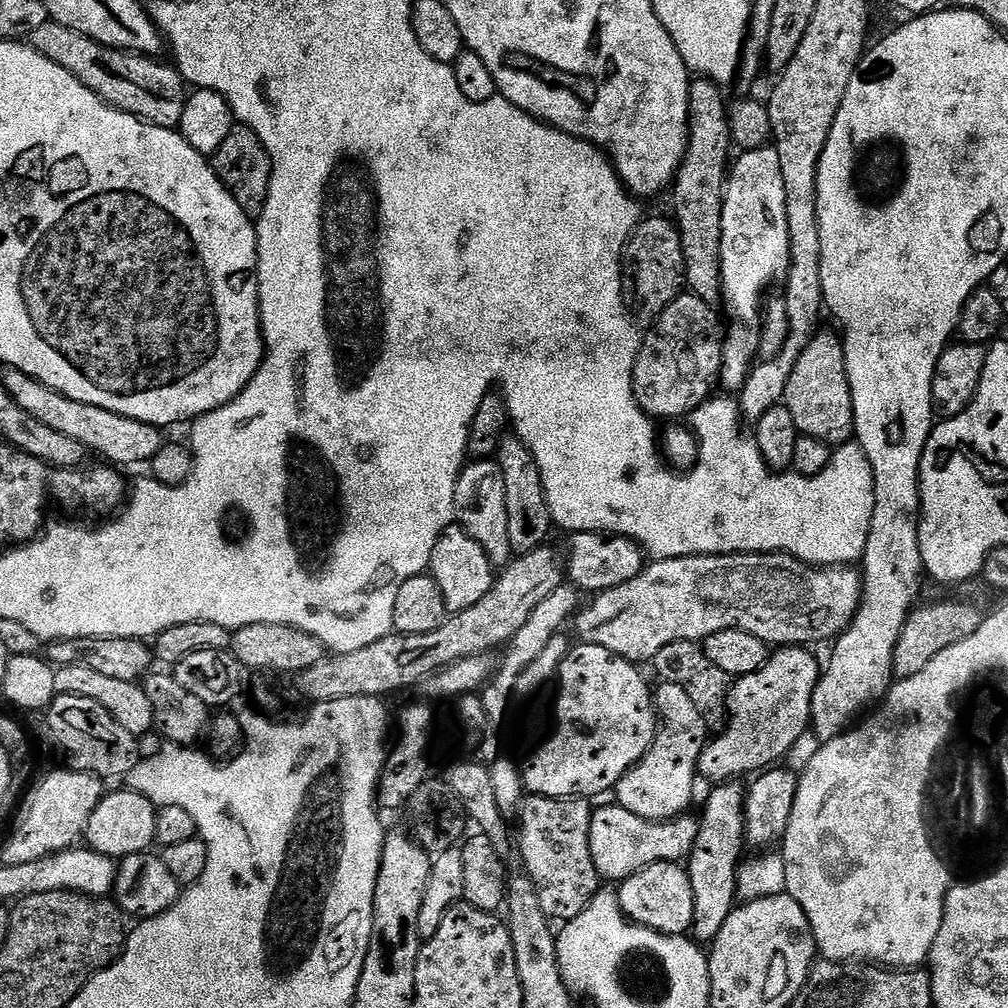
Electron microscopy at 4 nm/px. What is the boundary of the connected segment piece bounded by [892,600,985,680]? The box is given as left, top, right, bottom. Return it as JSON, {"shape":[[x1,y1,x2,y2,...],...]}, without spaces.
{"shape":[[940,600,937,604,924,604,912,609,908,621,902,626,902,634,898,638,898,646,892,659,893,673,899,679,905,680,918,674,930,662,934,662,937,654,954,646,954,642,962,642,962,638,970,638,978,626,982,626,985,613,979,612,972,604,964,600]]}

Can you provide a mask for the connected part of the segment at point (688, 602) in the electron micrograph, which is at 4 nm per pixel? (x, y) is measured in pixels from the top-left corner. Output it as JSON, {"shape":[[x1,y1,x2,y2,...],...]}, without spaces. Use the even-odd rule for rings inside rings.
{"shape":[[784,552,683,556,649,563,638,578,630,578,630,582,622,582,622,586,599,593,593,604,585,603,574,617,575,639,581,644,606,646,606,650,633,662,655,661,658,650,662,650,662,646,670,646,670,642,703,642,710,634,731,628,754,634,769,646,816,646,812,644,819,640,831,641,839,637,856,617,861,599,862,576,852,566,813,566]]}

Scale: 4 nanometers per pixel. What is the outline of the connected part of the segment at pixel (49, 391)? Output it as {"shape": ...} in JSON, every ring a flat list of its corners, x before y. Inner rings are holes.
{"shape":[[8,368,5,373,5,376,2,376,2,382,6,386,6,390,10,390,14,402,18,402,18,406,22,406,22,410,26,410,28,414,34,414,34,418,38,418,38,422,46,422,46,426,58,430,58,434,66,434,66,438,75,438,78,442,82,442,82,446,86,446,89,453,96,455,97,452,98,455,105,456,108,459,105,461,109,465,147,465,154,458,154,454,158,454,162,443,162,437,160,437,162,432,154,425,138,422,134,418,126,418,122,414,114,414,114,410,102,410,102,406,90,406,86,402,74,402,74,398,66,398,61,392,55,392,50,386,30,378,30,374,22,374,17,368]]}

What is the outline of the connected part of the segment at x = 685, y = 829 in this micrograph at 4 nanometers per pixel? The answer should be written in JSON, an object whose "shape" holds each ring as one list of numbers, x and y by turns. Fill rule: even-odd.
{"shape":[[617,804,597,807,591,820,591,856,601,879,622,882,658,861,685,861,696,845,700,829,699,819,691,816,685,814,673,820,653,821,638,818]]}

